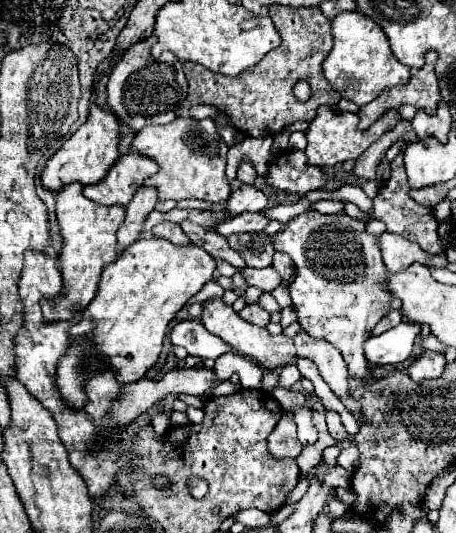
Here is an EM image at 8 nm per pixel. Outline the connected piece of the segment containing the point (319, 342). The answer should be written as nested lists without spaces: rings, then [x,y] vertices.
[[[300,329],[298,335],[294,335],[294,345],[300,357],[308,357],[310,361],[318,365],[322,379],[340,397],[346,409],[352,413],[358,413],[360,403],[356,403],[354,399],[348,399],[350,395],[348,393],[348,367],[340,351],[336,351],[336,347],[332,347],[330,343],[324,343],[324,339],[312,339],[304,329]]]

